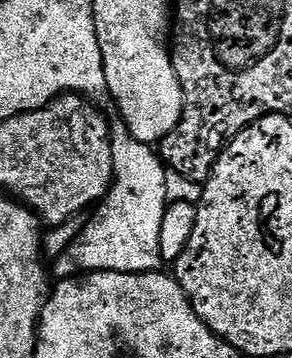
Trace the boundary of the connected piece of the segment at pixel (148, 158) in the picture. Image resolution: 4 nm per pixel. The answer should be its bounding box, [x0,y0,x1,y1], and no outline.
[53,130,168,278]

